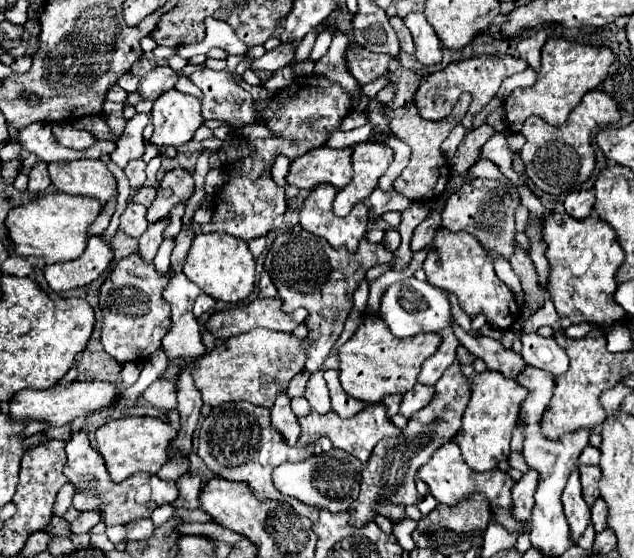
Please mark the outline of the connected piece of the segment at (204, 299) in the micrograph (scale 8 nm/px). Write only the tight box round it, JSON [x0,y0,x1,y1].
[194,294,214,318]

